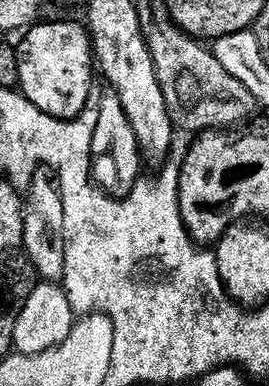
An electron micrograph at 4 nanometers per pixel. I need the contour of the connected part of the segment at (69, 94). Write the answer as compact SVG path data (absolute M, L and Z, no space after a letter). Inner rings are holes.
M44 22L33 25L16 46L19 91L34 108L59 119L78 117L94 89L94 51L85 27L76 22Z

